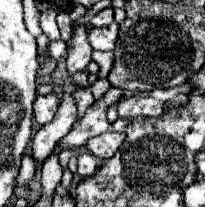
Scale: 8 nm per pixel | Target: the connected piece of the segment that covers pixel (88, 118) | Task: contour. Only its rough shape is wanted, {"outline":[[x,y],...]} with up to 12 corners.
{"outline":[[110,87],[88,107],[84,119],[60,141],[76,149],[88,139],[110,131],[106,109],[122,97]]}

